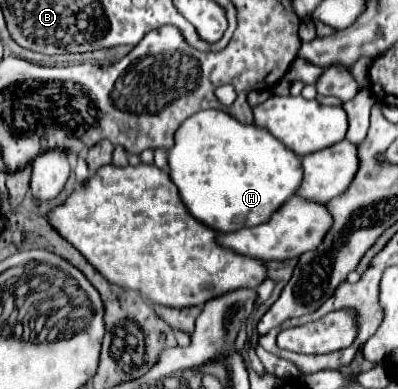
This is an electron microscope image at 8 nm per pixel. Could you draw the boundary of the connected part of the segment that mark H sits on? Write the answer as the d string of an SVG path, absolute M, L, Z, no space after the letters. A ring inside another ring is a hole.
M201 110L189 116L175 132L175 146L169 150L167 162L171 182L177 186L189 214L217 232L235 232L245 226L267 222L267 218L271 218L271 214L297 192L303 174L301 158L285 148L265 128L241 124L221 110Z

